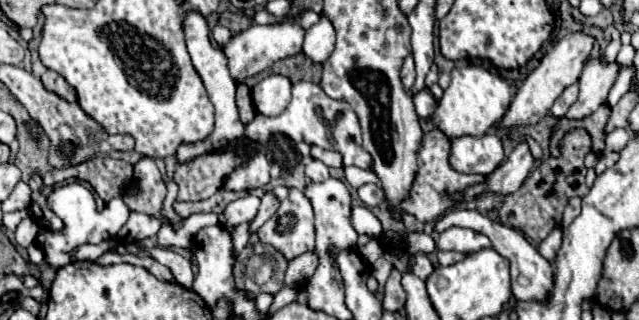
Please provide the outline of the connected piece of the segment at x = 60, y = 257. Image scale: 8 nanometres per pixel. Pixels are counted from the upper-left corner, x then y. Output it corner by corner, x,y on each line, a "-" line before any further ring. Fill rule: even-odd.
67,184
61,188
55,188
53,194
47,198
49,204
53,204
55,214
65,222
63,232
43,230
37,236
37,244
43,248
45,258
51,266
65,266
71,262
71,250
79,244
99,244
101,240
111,240
117,236
117,232
125,226
131,210
123,202
123,198
113,198
105,204
105,212
97,212
93,194
81,186
81,184

